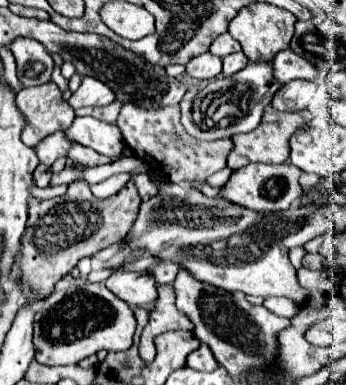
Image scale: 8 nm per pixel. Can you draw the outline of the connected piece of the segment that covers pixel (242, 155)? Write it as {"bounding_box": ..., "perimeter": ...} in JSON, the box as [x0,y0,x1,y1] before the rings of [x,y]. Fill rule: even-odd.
{"bounding_box":[228,107,310,171],"perimeter":[[[266,107],[262,123],[250,131],[250,133],[242,133],[242,135],[234,135],[234,149],[228,157],[228,167],[232,171],[244,167],[246,163],[282,163],[288,161],[288,139],[296,133],[296,129],[300,129],[309,121],[310,117],[302,112],[282,112],[276,109]]]}

